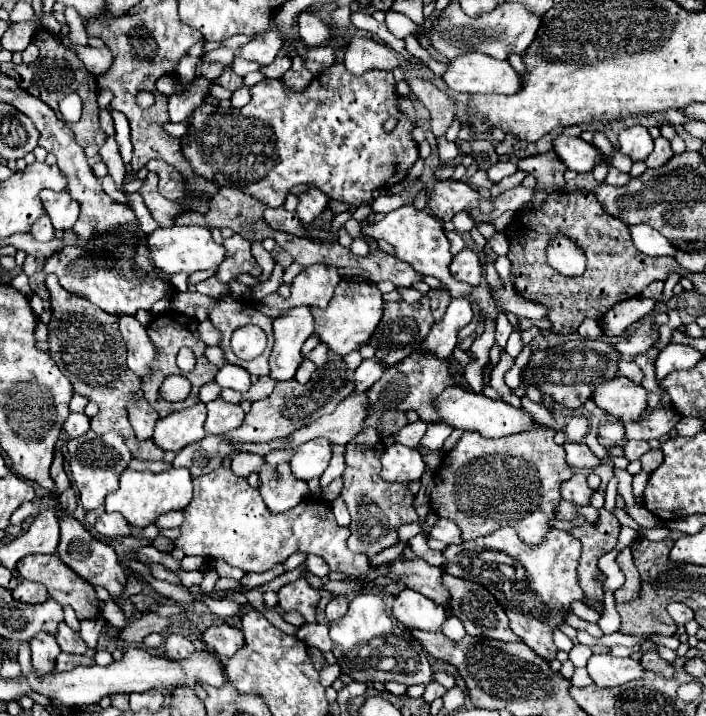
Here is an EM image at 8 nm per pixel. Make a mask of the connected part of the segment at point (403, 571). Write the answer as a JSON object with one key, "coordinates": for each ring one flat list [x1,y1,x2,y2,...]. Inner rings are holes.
{"coordinates":[[416,558,414,562,396,560,390,566,390,572,402,576,400,584,404,584,406,588,422,592,424,596,432,598,436,604,444,606,446,610,450,608,450,592,442,584,444,572,440,568,434,568,426,562,422,562,422,558]]}

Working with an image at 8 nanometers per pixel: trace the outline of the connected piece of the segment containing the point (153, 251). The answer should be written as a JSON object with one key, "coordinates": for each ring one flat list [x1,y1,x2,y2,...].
{"coordinates":[[174,226,174,228,156,228,150,236,148,236,148,250,150,250,150,258,154,262,156,268,160,268,164,274,172,276,178,272,184,274,194,274,198,270,210,270,220,266,220,262,226,256,226,248,218,246,208,228,200,228,200,226]]}

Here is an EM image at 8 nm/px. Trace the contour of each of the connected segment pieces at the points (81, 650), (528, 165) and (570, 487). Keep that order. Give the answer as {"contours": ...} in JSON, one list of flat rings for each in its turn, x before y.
{"contours":[[[62,622,58,626,58,638,56,640,58,640,60,650,66,654,86,654,86,650,88,650,84,640,80,638,80,634,72,632,72,628,66,622]],[[554,150,522,158,522,160,518,160,516,166,518,166,518,170,532,172,538,180,534,206,530,206,530,208,538,208,544,202,544,198,548,194,552,194,554,186,564,188,564,164,562,164,562,160,558,158,558,154]],[[580,472,574,474,568,482,562,484,562,498,568,500,568,502,572,502,576,508,588,506,592,494,594,494,594,490,588,486,586,476,580,474]]]}

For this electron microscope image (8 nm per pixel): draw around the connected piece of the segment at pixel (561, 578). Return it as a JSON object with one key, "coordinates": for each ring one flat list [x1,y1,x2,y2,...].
{"coordinates":[[506,526,496,534,468,540,464,546,448,546,444,556,448,558,444,572,486,586,510,618,512,632,542,658,556,658,558,648,554,646,552,632,566,622,566,614,572,612,570,604,584,600,584,592,576,580,580,540,568,532,552,528,540,544,530,546]]}

